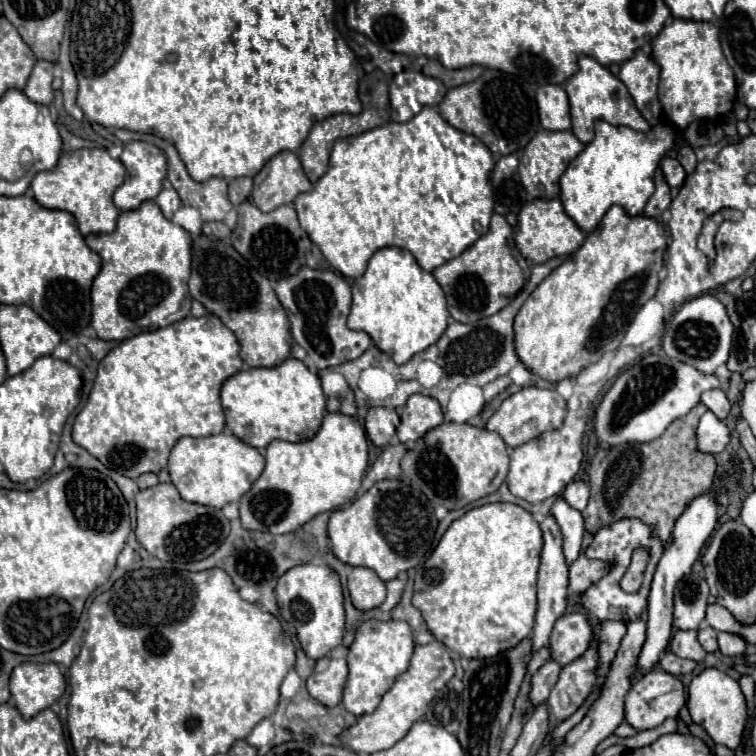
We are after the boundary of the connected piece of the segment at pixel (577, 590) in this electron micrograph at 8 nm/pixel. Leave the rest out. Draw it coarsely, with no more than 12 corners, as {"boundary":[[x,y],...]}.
{"boundary":[[585,531],[580,558],[570,566],[568,592],[580,596],[608,572],[584,552],[594,535]]}

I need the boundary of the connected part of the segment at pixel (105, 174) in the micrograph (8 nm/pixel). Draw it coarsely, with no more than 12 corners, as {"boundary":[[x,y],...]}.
{"boundary":[[104,148],[62,154],[38,172],[44,208],[74,214],[80,232],[112,232],[126,168]]}

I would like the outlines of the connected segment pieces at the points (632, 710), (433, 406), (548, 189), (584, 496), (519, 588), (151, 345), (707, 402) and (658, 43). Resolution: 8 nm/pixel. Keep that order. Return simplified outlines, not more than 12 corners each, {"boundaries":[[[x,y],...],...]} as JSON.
{"boundaries":[[[662,668],[636,680],[626,722],[636,730],[676,718],[682,682]],[[412,394],[400,413],[397,436],[413,442],[444,422],[436,398]],[[540,130],[518,174],[534,198],[556,198],[566,166],[584,150],[572,130]],[[574,480],[562,492],[562,498],[576,510],[588,504],[590,488]],[[524,508],[454,520],[412,604],[464,658],[532,634],[542,532]],[[186,316],[100,362],[72,440],[128,478],[222,432],[232,330]],[[722,390],[702,394],[702,404],[714,416],[724,420],[730,402]],[[674,18],[652,42],[676,128],[732,110],[712,22]]]}

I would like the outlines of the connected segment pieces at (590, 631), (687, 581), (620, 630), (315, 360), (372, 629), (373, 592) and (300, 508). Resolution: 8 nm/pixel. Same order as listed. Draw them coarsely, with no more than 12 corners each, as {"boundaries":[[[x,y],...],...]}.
{"boundaries":[[[564,614],[550,634],[560,666],[582,656],[594,636],[584,614]],[[704,574],[678,582],[674,628],[698,630],[708,604]],[[624,622],[600,626],[598,686],[626,634]],[[300,268],[274,292],[314,368],[372,344],[346,326],[352,290],[332,270]],[[366,620],[348,648],[342,704],[372,712],[414,652],[404,620]],[[356,566],[348,576],[352,604],[376,608],[386,582],[372,568]],[[326,412],[274,440],[240,498],[248,530],[286,534],[354,498],[368,440]]]}

